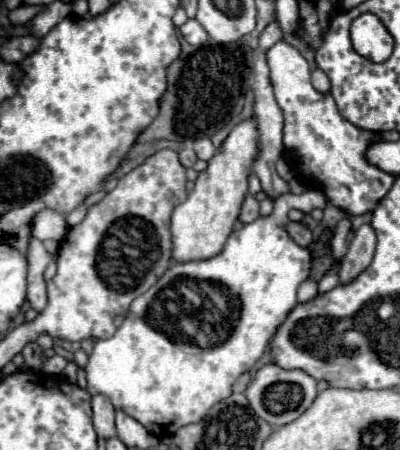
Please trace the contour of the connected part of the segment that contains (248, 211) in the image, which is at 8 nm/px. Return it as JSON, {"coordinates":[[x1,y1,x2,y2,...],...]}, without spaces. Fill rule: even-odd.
{"coordinates":[[247,195,245,201,243,201,243,207,241,207,241,215,239,219,243,223,251,223,259,217,259,201,253,197,253,195]]}

